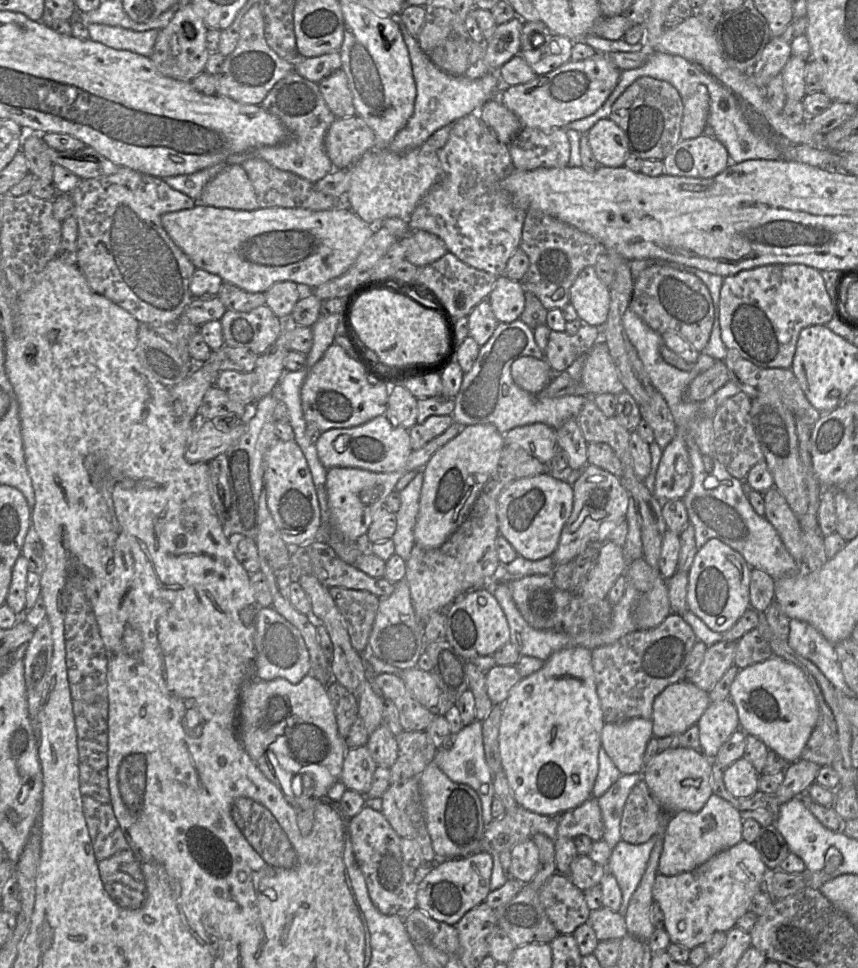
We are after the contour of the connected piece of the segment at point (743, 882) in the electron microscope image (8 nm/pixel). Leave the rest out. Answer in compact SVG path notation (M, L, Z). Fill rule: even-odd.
M741 840L691 871L675 876L657 874L653 900L662 910L671 943L690 950L703 945L715 932L727 933L736 927L738 919L749 911L759 883L770 873L755 845Z

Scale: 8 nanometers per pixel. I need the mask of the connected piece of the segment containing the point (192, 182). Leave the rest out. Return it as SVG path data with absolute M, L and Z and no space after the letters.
M218 163L191 174L169 176L163 180L174 190L184 193L197 202L207 183L226 166L226 163Z

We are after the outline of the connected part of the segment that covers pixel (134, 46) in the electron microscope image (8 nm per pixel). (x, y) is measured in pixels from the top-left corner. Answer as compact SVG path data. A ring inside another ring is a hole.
M93 23L87 25L89 39L116 50L127 50L150 57L160 30L134 31L118 26Z

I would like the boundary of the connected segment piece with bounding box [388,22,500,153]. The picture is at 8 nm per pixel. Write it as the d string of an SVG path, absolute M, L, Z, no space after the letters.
M401 22L398 23L408 47L417 94L412 116L395 135L388 145L388 150L394 153L405 153L422 146L438 129L477 112L485 102L494 97L500 83L500 77L497 71L490 71L478 79L469 79L464 75L455 76L442 71L422 51L417 38L409 33L406 26Z

